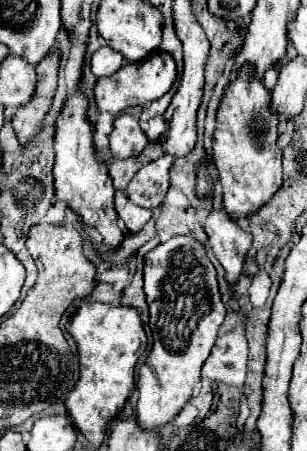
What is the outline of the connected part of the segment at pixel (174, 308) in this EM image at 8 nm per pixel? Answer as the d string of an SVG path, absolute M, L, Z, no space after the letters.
M175 236L151 252L145 254L145 294L149 304L149 326L153 330L153 348L145 364L139 370L139 400L137 400L137 424L141 430L159 432L161 426L175 420L175 416L191 400L193 388L201 378L201 366L211 354L211 348L217 340L219 326L225 320L225 306L217 288L217 274L209 262L205 248L191 236Z

